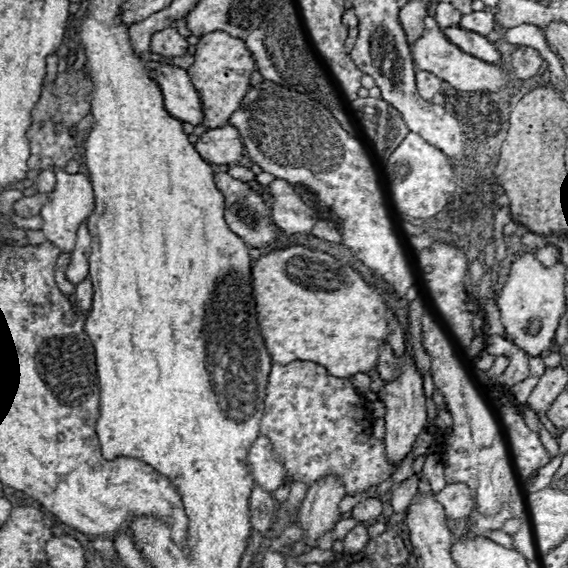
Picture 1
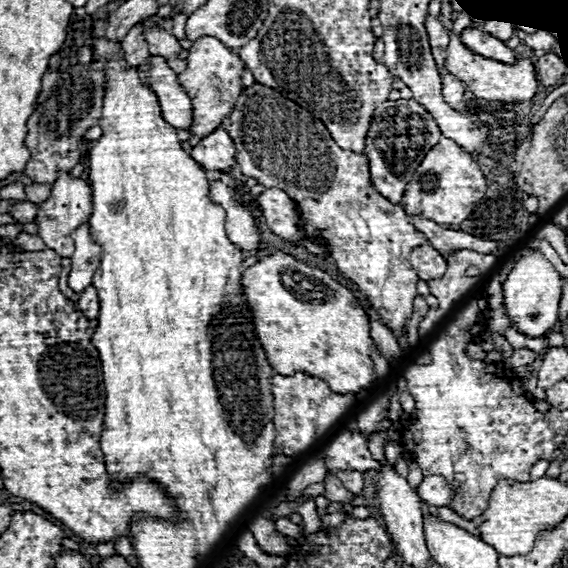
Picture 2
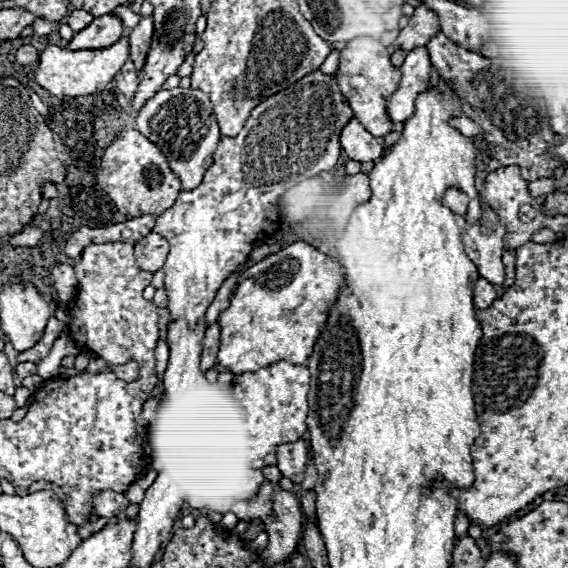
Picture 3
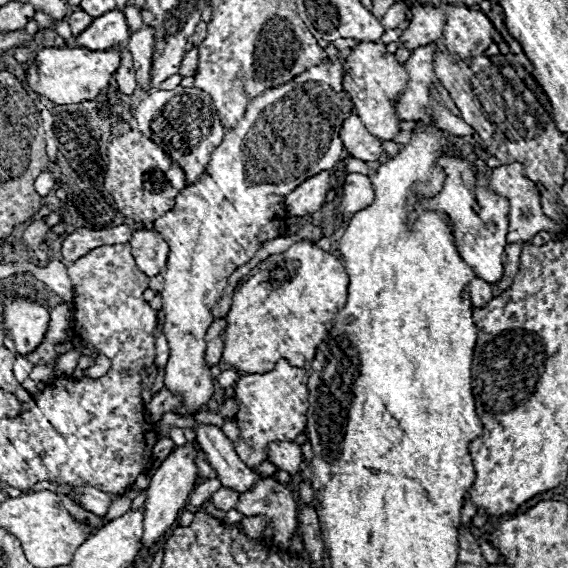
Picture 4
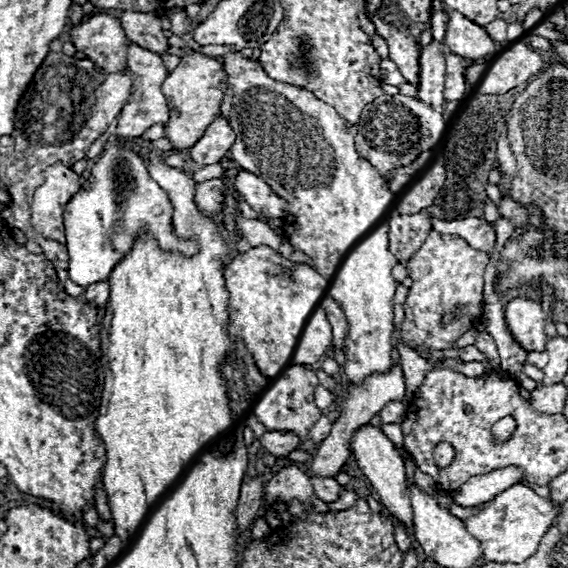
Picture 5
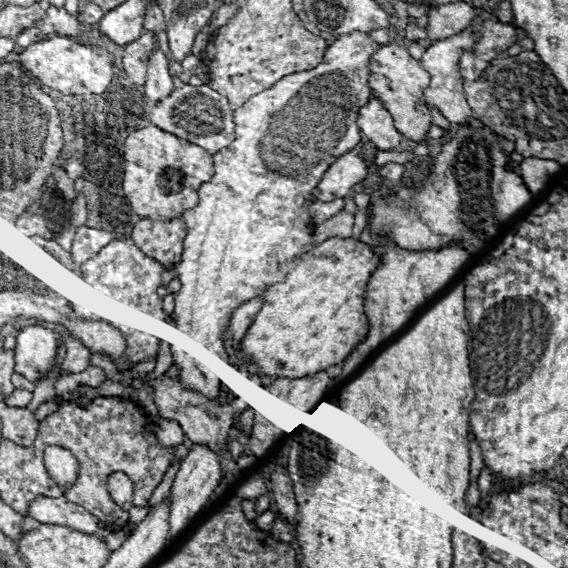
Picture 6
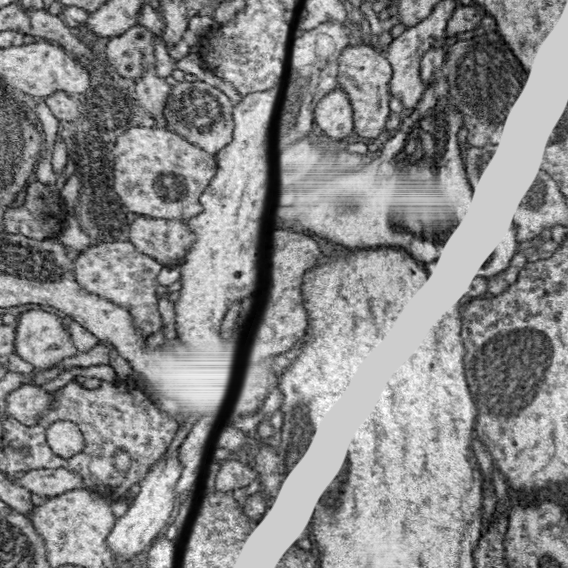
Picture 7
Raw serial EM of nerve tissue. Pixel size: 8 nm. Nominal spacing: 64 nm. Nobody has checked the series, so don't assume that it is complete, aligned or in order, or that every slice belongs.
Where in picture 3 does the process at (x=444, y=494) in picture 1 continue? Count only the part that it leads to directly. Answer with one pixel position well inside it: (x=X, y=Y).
(x=107, y=505)

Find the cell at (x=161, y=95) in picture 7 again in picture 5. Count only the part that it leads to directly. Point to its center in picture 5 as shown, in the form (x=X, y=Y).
(x=432, y=61)

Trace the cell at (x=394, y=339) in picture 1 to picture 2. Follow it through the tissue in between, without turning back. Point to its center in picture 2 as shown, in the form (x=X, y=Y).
(x=388, y=347)

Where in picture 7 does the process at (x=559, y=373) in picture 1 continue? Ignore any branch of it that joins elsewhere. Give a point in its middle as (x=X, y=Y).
(x=1, y=344)

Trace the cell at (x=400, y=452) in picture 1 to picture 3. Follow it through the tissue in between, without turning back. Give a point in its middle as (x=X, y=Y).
(x=295, y=135)

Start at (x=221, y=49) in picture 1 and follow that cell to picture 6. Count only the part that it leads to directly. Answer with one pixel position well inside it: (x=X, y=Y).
(x=398, y=79)

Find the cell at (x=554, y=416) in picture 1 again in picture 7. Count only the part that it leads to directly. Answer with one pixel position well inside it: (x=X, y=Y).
(x=28, y=405)

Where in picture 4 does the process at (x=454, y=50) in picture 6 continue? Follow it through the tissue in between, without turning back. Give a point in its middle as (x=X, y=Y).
(x=421, y=101)

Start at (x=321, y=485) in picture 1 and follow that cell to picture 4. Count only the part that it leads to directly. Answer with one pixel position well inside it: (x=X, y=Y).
(x=233, y=473)

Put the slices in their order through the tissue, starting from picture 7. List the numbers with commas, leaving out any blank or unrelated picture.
7, 6, 5, 4, 3, 2, 1

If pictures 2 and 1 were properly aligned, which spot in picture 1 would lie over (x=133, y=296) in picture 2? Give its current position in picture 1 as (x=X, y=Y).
(x=131, y=287)

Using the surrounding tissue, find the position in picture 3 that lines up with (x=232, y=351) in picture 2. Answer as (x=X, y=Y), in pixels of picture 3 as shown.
(x=342, y=345)

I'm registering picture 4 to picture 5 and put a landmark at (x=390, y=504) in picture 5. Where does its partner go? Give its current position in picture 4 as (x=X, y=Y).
(x=170, y=510)

